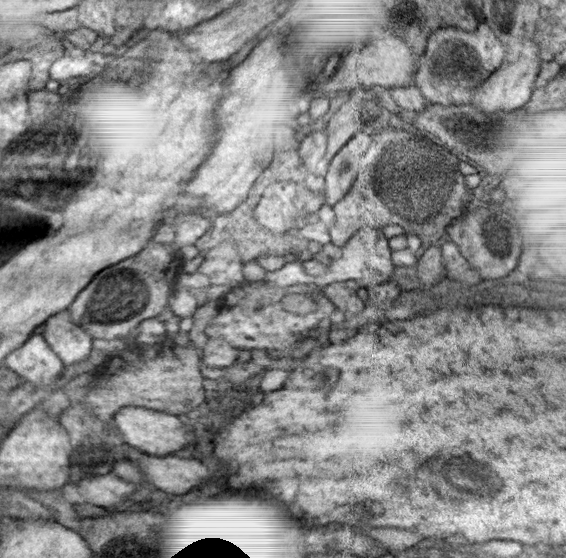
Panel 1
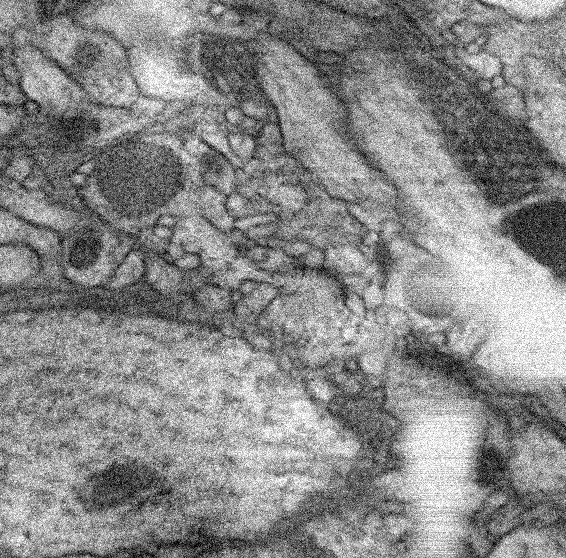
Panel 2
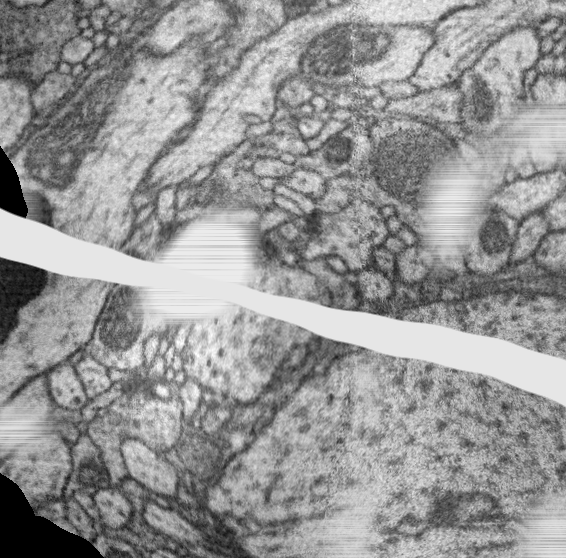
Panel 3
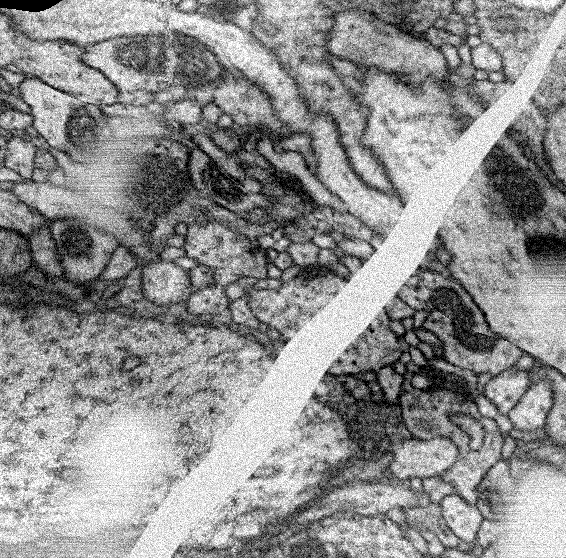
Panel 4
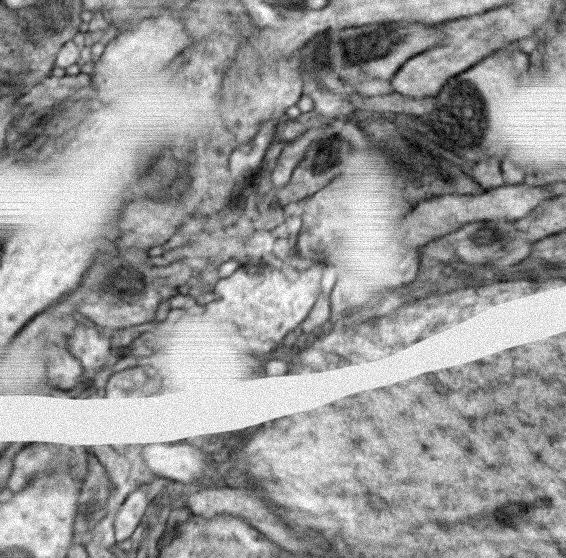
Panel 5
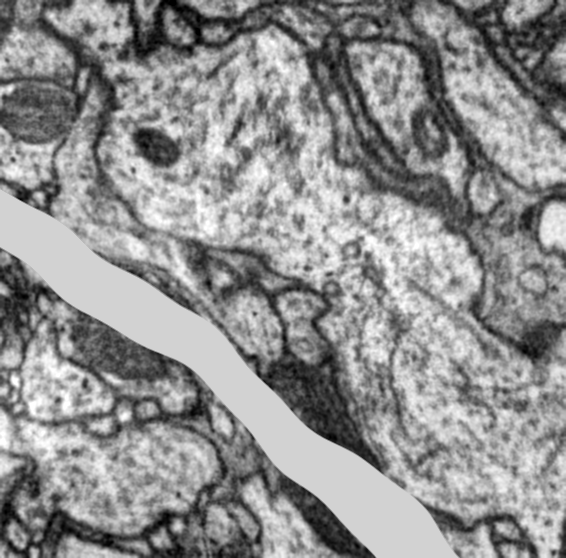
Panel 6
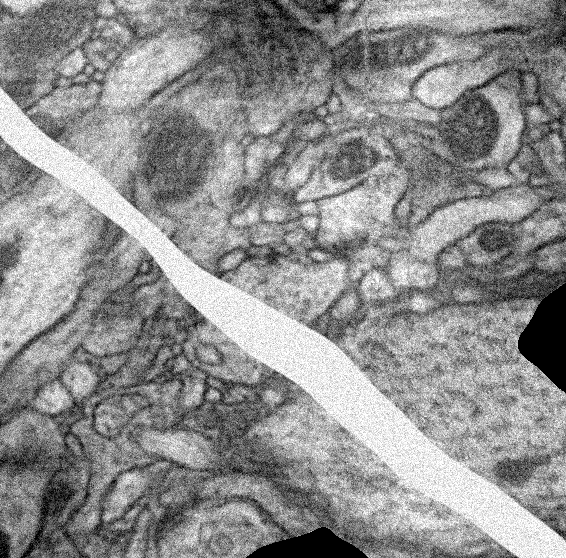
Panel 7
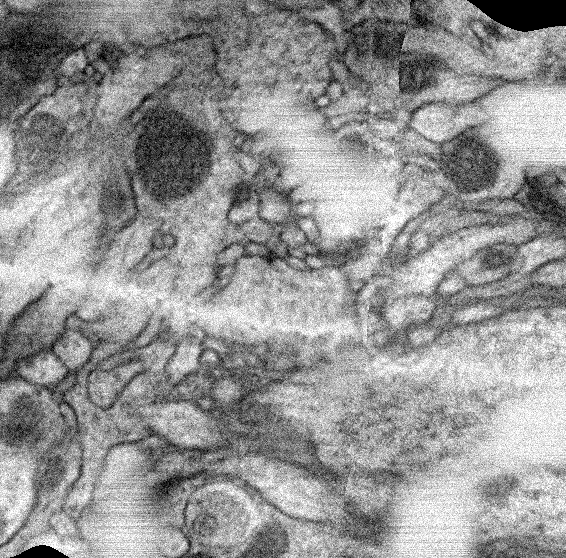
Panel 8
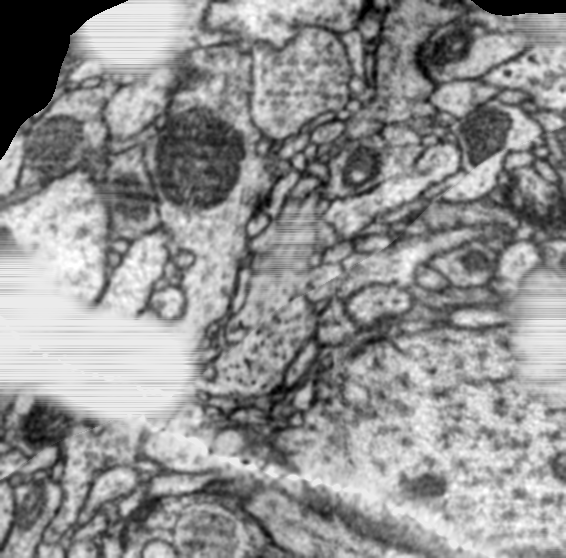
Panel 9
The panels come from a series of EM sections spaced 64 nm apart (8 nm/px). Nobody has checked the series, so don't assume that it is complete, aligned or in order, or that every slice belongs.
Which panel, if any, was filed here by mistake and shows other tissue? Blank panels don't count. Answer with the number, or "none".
6

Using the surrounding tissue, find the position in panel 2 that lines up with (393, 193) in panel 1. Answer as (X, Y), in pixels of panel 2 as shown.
(163, 188)

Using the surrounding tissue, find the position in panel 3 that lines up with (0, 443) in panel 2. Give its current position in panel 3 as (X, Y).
(565, 456)

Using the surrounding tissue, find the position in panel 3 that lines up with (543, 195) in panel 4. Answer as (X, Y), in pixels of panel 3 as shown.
(30, 160)

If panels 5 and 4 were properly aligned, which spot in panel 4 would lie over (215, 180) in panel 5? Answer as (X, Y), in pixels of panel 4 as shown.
(320, 176)

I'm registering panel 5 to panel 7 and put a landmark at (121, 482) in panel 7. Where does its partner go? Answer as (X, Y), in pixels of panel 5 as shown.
(130, 500)

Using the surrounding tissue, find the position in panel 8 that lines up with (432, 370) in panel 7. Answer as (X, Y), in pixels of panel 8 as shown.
(408, 393)

